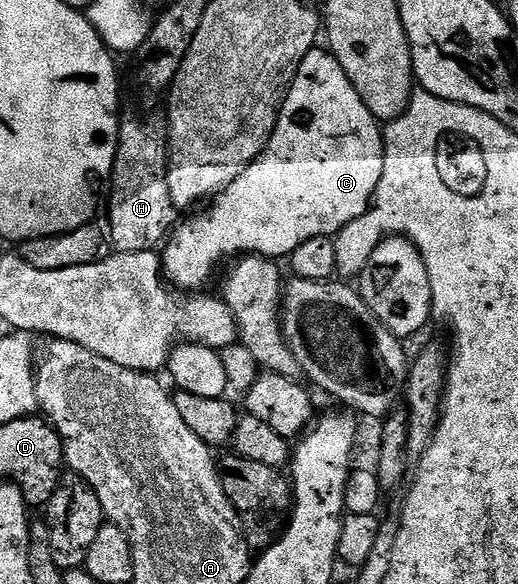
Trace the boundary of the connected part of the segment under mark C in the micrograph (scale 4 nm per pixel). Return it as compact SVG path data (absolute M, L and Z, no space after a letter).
M314 49L309 51L307 57L303 57L303 61L299 65L299 73L295 73L289 92L285 94L283 105L277 112L277 124L273 130L273 136L269 139L269 144L266 145L263 154L251 165L247 165L243 169L243 173L239 173L239 177L235 177L235 181L231 181L231 185L227 185L227 189L223 189L221 194L212 200L209 206L213 207L207 208L206 211L198 210L193 213L198 213L198 215L193 215L190 219L183 220L182 223L180 220L174 226L159 255L164 278L174 288L180 289L182 292L197 293L205 289L209 278L213 275L213 267L219 266L224 259L233 261L246 255L264 255L267 259L277 261L280 260L280 255L282 257L292 255L295 249L299 249L299 245L303 245L303 241L311 241L315 237L327 239L344 232L345 228L353 226L356 219L361 219L363 213L367 213L367 209L373 201L375 189L383 177L384 156L385 137L382 124L371 113L371 109L367 109L367 105L363 105L363 97L359 97L355 85L351 85L351 81L347 77L347 73L343 73L343 65L339 65L339 61L328 50Z

